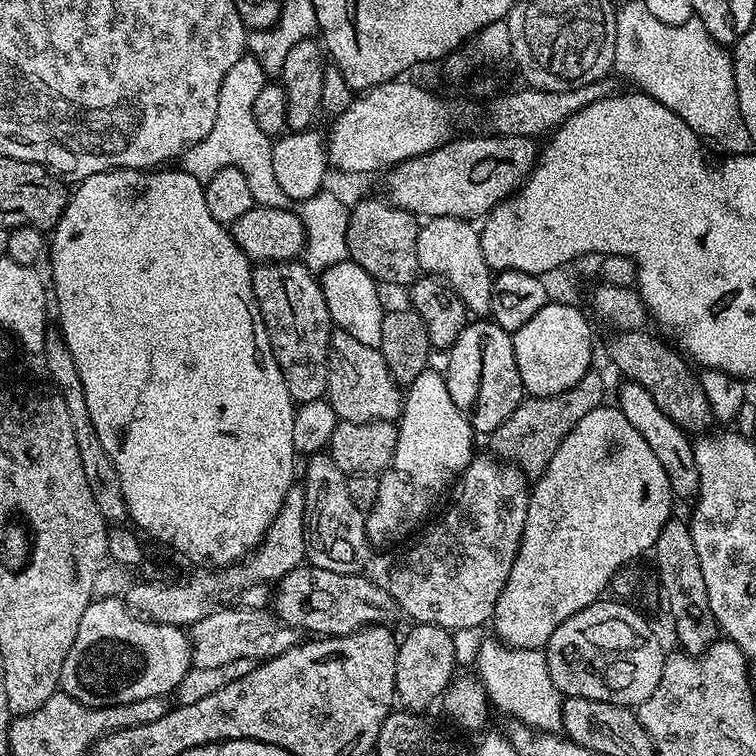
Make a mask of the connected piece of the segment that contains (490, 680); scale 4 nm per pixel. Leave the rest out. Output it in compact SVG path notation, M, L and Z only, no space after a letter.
M485 638L474 665L478 678L488 691L489 701L496 704L513 721L537 732L559 733L562 729L562 706L565 697L554 686L550 670L539 648L510 648L501 640Z

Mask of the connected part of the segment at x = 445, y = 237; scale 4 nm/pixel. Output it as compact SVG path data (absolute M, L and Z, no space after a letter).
M453 216L427 219L418 234L418 260L421 273L439 276L449 284L473 317L484 318L491 313L494 270L483 257L479 229L471 221Z

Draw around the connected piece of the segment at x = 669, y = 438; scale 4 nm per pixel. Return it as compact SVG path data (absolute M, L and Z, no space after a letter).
M631 382L621 383L620 401L618 407L626 422L646 438L646 446L658 454L658 462L662 462L662 470L666 470L666 478L670 478L670 490L673 497L688 496L695 497L698 490L700 475L698 474L698 462L694 462L693 441L689 433L678 427L662 410L658 410L658 402L650 398L650 390L646 386L640 386Z

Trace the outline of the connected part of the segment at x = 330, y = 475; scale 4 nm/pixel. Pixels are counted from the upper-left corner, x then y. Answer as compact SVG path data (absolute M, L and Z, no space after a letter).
M327 454L309 456L306 463L308 465L302 468L302 487L306 494L304 537L307 563L313 568L334 570L334 574L363 573L374 548L368 542L365 513L360 512L350 498L349 476L338 470Z

